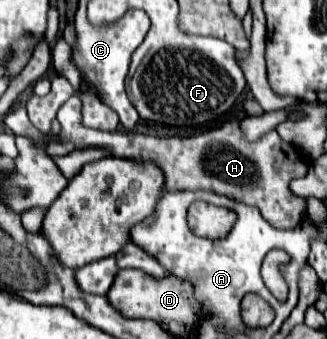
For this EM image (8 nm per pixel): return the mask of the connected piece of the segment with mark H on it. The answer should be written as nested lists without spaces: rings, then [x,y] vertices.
[[[71,84],[75,86],[75,94],[63,104],[57,113],[57,120],[60,122],[61,134],[59,140],[55,142],[45,142],[47,154],[49,156],[65,156],[75,148],[105,148],[109,150],[109,154],[115,158],[127,158],[127,160],[137,160],[137,162],[151,162],[155,166],[159,166],[159,170],[163,170],[163,178],[165,178],[165,190],[209,190],[215,194],[223,194],[235,202],[247,204],[247,206],[255,206],[261,216],[273,226],[273,228],[295,228],[307,210],[307,198],[295,196],[289,190],[289,182],[293,178],[301,178],[307,174],[309,164],[305,158],[301,158],[293,146],[283,144],[283,140],[279,138],[277,130],[271,130],[267,134],[263,134],[263,138],[255,140],[255,142],[247,142],[243,138],[241,132],[241,124],[229,124],[227,128],[223,128],[223,132],[215,134],[215,140],[195,140],[195,136],[191,138],[155,138],[155,136],[145,136],[145,134],[135,134],[135,132],[101,132],[101,130],[91,130],[87,126],[83,126],[81,120],[81,102],[79,102],[79,94],[81,94],[81,84]]]

